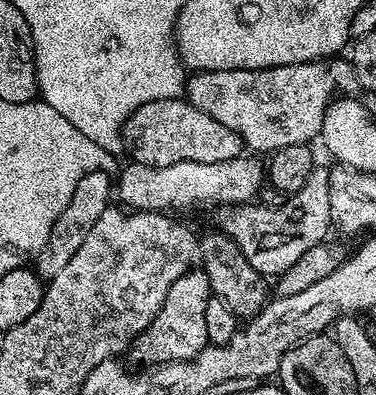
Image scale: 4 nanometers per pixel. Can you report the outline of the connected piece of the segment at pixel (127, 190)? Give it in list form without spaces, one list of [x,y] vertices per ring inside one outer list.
[[[241,156],[222,160],[218,164],[198,164],[197,162],[179,162],[169,166],[147,166],[141,162],[129,161],[124,171],[119,171],[120,179],[114,182],[114,194],[121,207],[129,211],[155,210],[157,212],[172,212],[176,210],[192,210],[195,206],[204,206],[207,202],[248,202],[256,194],[256,189],[266,182],[266,166],[259,157]]]

